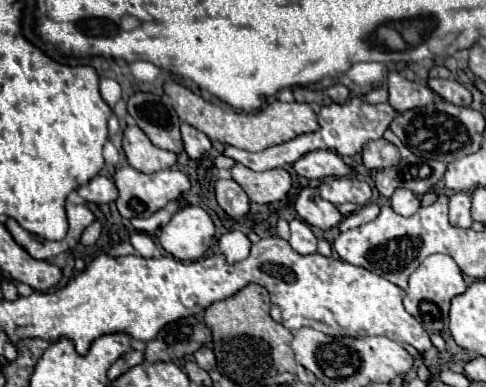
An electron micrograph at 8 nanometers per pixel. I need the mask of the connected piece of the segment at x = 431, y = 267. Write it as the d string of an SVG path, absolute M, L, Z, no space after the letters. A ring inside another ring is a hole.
M432 254L426 260L422 260L422 264L412 272L410 286L408 286L408 292L406 292L406 298L404 298L404 308L406 308L408 314L412 314L426 328L426 332L430 332L430 334L442 332L446 328L446 324L448 324L450 300L454 296L462 294L466 288L468 286L466 286L464 278L462 278L460 268L456 266L456 262L446 254ZM422 302L432 302L438 308L438 314L424 314L420 310Z

